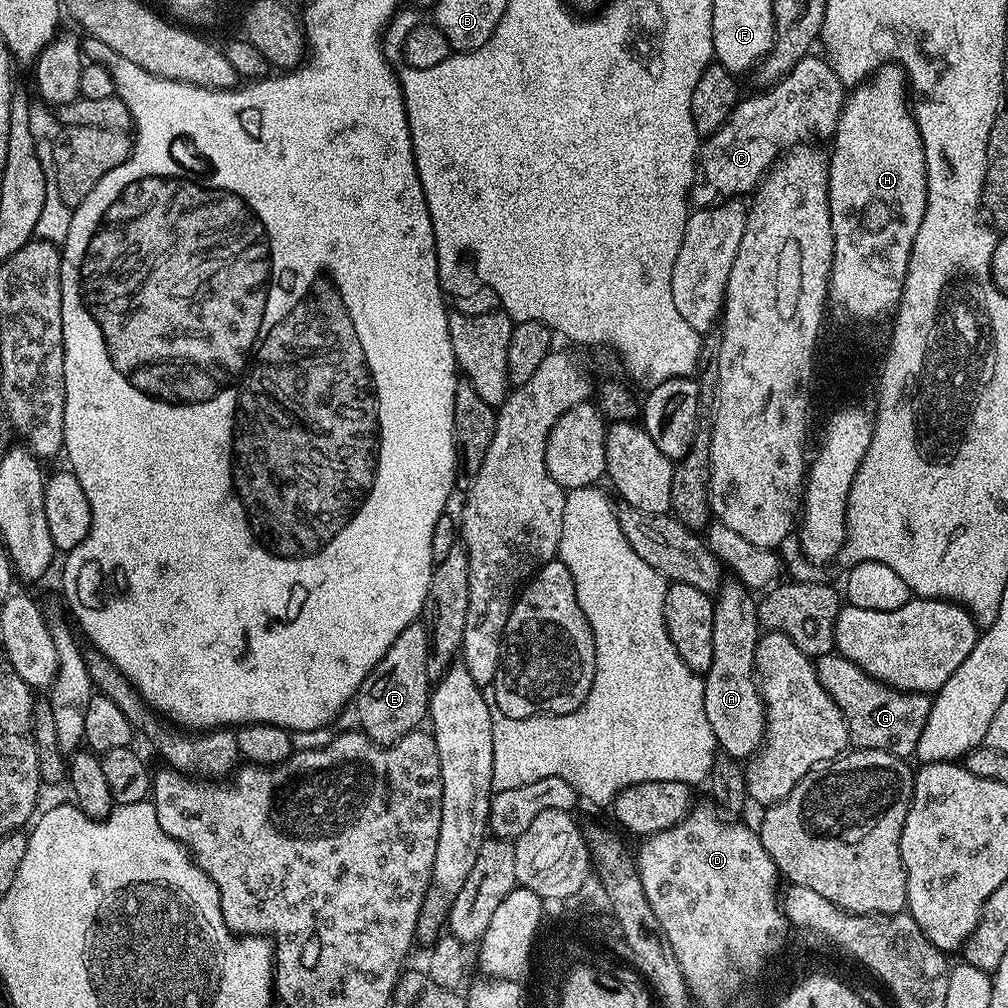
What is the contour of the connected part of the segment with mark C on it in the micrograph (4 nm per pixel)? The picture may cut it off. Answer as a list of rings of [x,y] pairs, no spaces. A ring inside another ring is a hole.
[[[816,54],[803,56],[792,72],[785,74],[771,88],[757,93],[757,96],[745,95],[733,108],[727,122],[701,143],[698,153],[698,179],[693,183],[690,193],[691,203],[696,208],[712,208],[726,200],[747,197],[759,188],[760,181],[771,172],[773,164],[785,152],[797,147],[801,142],[811,141],[811,136],[835,136],[836,123],[846,99],[844,83],[838,78],[838,74],[834,74],[828,61]]]

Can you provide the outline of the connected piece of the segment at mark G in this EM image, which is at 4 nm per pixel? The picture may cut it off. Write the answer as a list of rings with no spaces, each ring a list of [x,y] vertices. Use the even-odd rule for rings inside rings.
[[[835,651],[824,656],[815,657],[816,677],[822,682],[822,690],[834,698],[838,710],[842,710],[842,718],[846,718],[848,739],[853,749],[865,748],[866,750],[882,750],[895,756],[911,757],[918,746],[918,738],[922,738],[922,730],[932,709],[932,696],[927,692],[903,692],[891,688],[888,684],[876,680],[866,674],[855,662],[847,660]]]

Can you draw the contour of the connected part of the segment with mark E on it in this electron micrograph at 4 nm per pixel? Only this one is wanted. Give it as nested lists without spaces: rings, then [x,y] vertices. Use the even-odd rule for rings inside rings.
[[[417,622],[406,626],[406,630],[402,630],[402,634],[394,638],[390,650],[382,654],[354,697],[360,719],[359,731],[365,732],[375,744],[398,742],[406,734],[417,731],[423,725],[420,723],[425,723],[430,695],[430,632],[422,625],[423,623]]]

